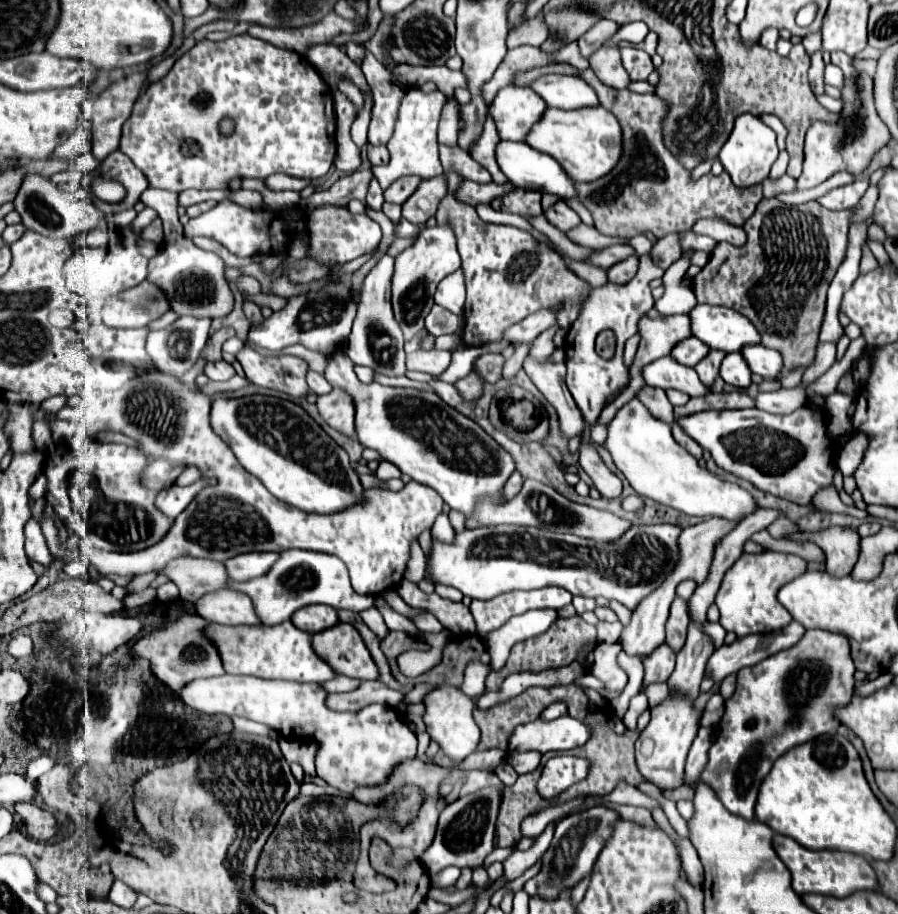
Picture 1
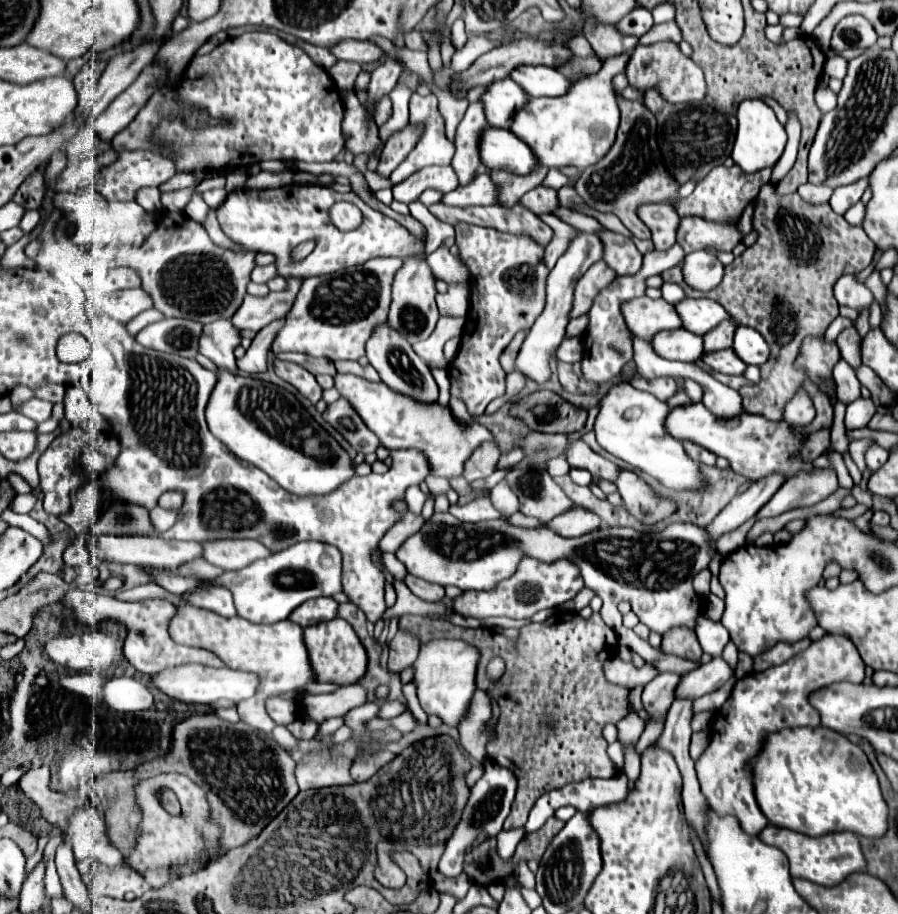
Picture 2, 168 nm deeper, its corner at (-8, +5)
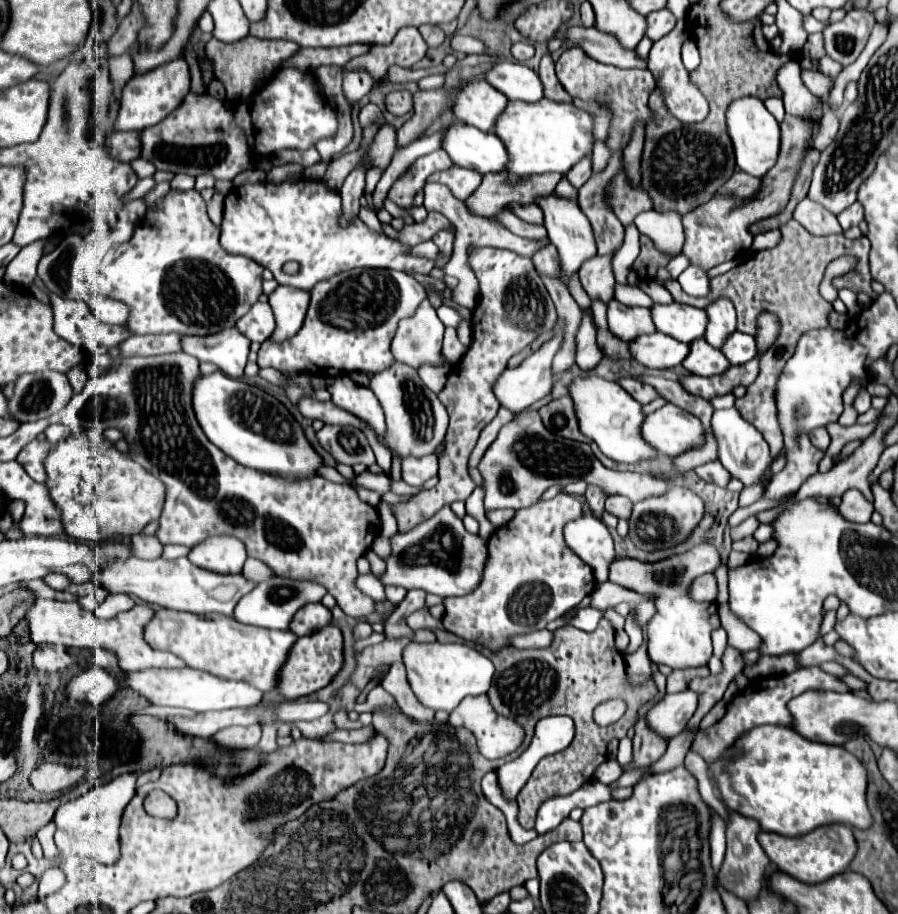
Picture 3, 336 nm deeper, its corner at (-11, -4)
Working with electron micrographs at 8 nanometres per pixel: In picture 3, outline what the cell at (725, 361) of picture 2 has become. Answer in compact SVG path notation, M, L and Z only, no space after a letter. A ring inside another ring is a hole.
M697 339L691 343L691 351L683 367L691 371L693 375L713 377L713 375L723 375L731 367L731 363L727 361L727 357L721 351L717 351L715 347L709 347L705 339Z

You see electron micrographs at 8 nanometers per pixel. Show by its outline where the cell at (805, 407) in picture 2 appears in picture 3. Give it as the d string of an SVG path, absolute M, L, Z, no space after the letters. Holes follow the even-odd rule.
M825 427L813 429L813 431L809 433L809 439L811 439L811 443L813 443L815 447L819 447L819 449L827 449L827 447L829 447L829 433L827 433Z

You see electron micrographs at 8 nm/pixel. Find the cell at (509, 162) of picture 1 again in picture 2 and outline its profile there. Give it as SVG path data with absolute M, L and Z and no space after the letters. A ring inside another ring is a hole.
M488 126L482 132L480 158L490 168L506 170L512 174L528 174L532 168L538 168L538 160L532 150L510 130L498 130Z

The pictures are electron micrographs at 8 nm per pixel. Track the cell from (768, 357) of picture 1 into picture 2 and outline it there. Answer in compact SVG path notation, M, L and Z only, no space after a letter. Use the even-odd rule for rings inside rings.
M750 326L736 328L732 350L738 354L738 358L742 358L742 362L754 364L754 366L764 364L768 358L768 344L764 342L762 334L758 334Z

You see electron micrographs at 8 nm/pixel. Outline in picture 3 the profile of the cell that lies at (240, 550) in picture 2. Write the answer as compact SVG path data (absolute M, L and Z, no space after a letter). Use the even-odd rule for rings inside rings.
M233 537L205 539L205 543L193 547L189 553L189 561L195 563L197 567L223 575L241 573L245 559L247 559L245 545Z

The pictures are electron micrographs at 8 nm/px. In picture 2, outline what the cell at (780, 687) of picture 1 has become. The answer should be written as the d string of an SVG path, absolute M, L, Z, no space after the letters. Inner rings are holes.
M826 634L788 662L772 666L764 672L748 674L736 682L730 698L722 704L718 714L714 714L714 720L710 724L714 734L710 734L708 748L696 760L702 794L716 814L736 816L742 830L754 836L768 824L754 798L748 760L760 752L764 736L768 732L796 726L818 726L820 716L808 704L808 696L822 686L842 680L860 684L864 680L864 662L856 646L846 636Z

